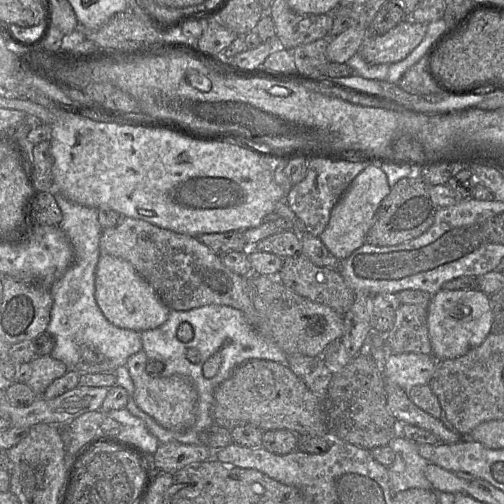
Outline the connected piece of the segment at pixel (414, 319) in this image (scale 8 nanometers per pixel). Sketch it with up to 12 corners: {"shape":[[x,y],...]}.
{"shape":[[402,304],[389,353],[432,354],[427,307]]}

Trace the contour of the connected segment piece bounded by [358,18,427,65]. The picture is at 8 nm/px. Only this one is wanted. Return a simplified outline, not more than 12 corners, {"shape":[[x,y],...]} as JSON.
{"shape":[[402,21],[368,35],[358,53],[370,65],[406,58],[427,25]]}

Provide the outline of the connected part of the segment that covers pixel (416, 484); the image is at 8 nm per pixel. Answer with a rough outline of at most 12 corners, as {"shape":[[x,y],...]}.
{"shape":[[397,436],[388,445],[393,493],[433,489],[425,476],[429,462],[417,443]]}

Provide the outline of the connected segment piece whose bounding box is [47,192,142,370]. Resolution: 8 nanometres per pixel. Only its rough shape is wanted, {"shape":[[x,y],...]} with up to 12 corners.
{"shape":[[56,192],[73,262],[50,290],[51,356],[68,370],[93,344],[117,367],[141,334],[96,303],[97,209]]}

